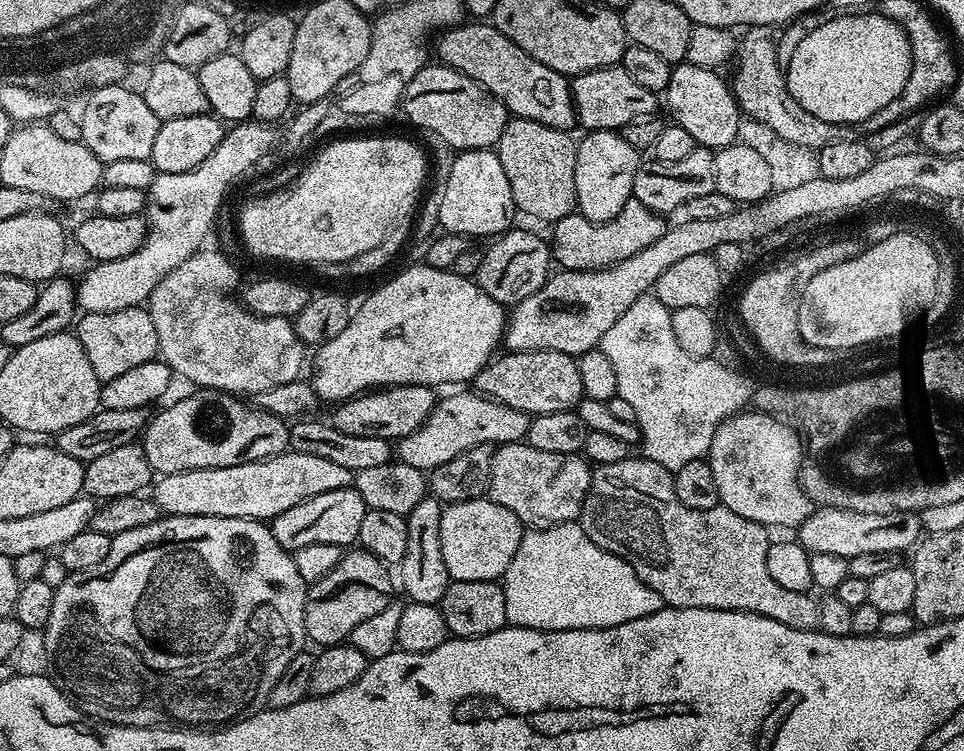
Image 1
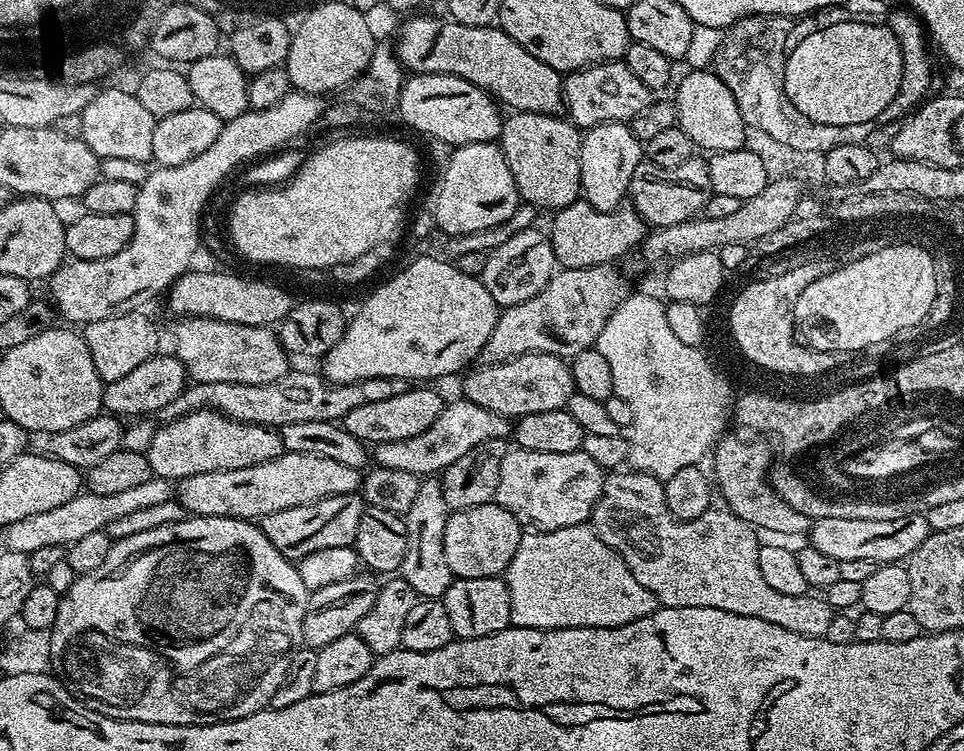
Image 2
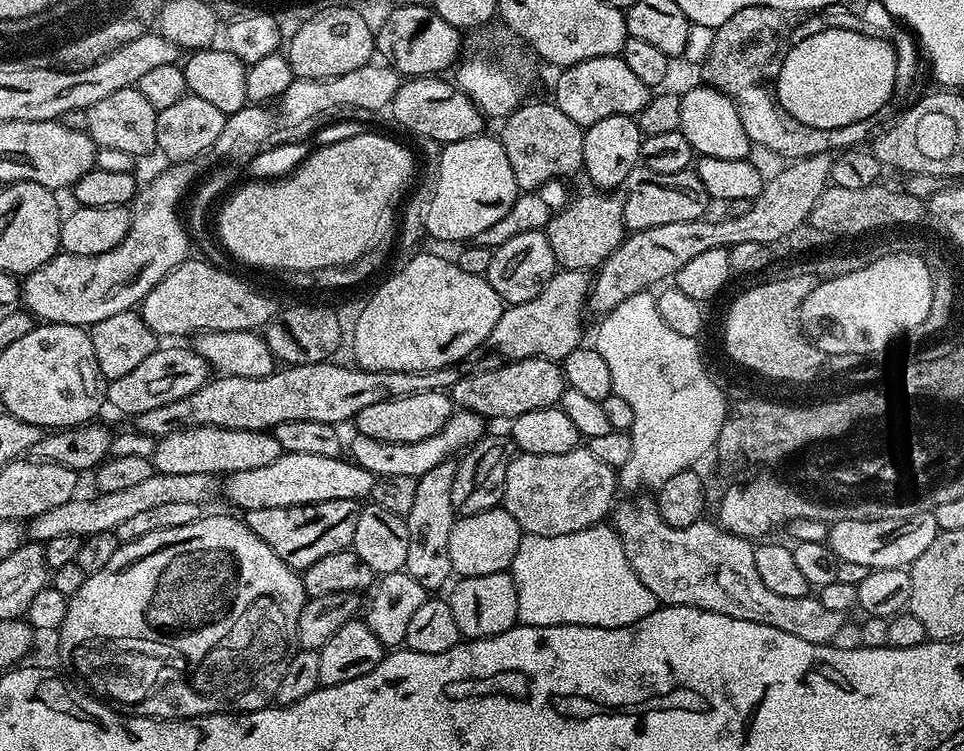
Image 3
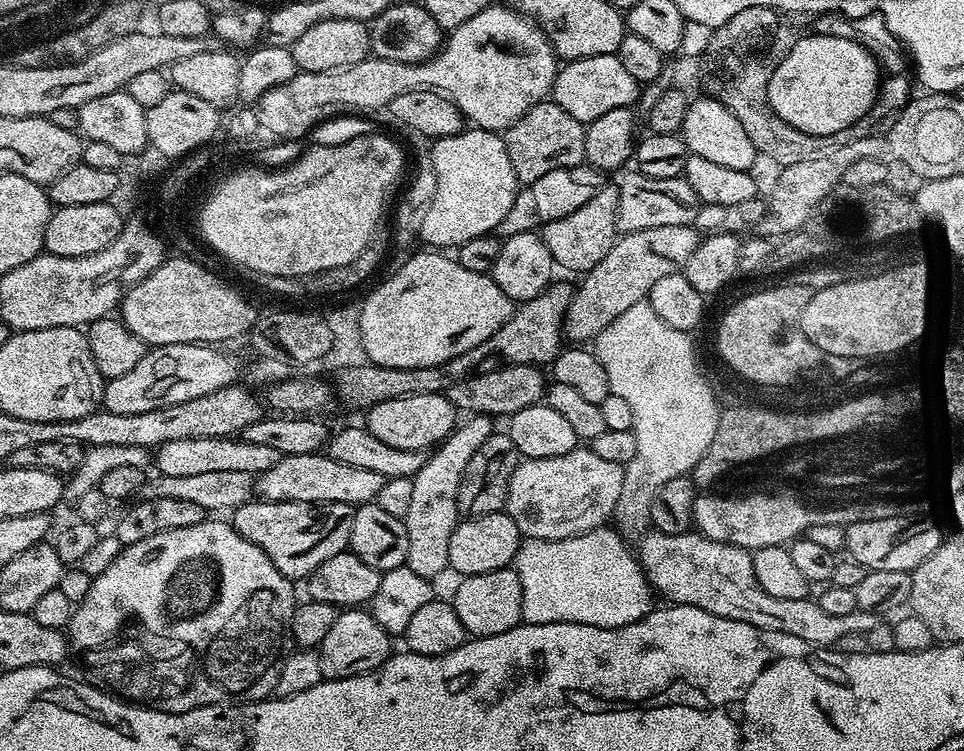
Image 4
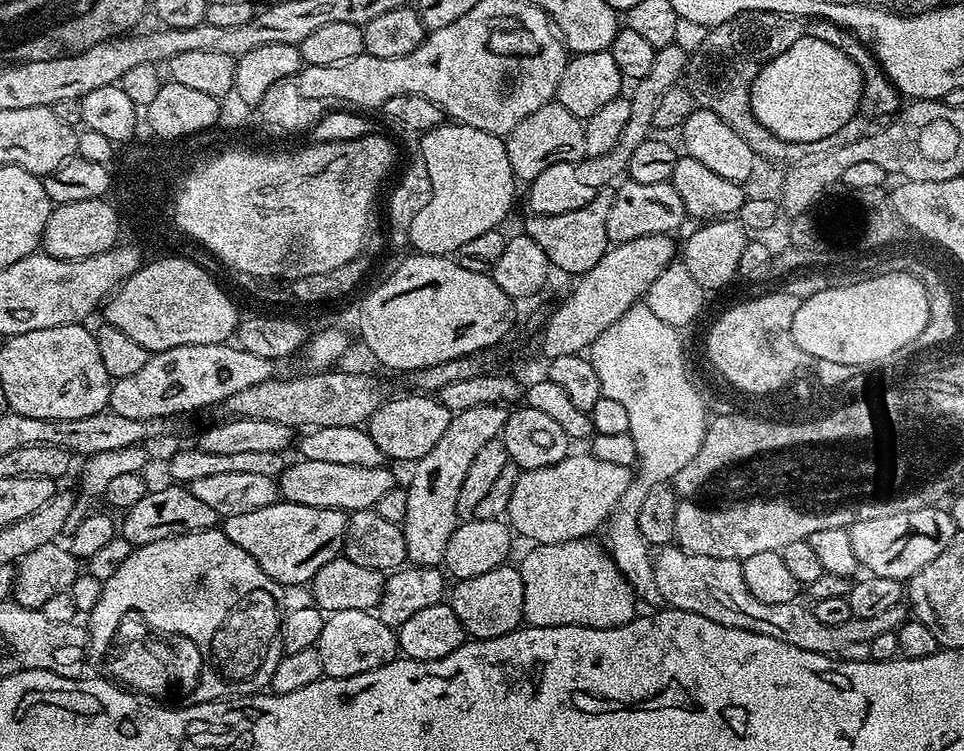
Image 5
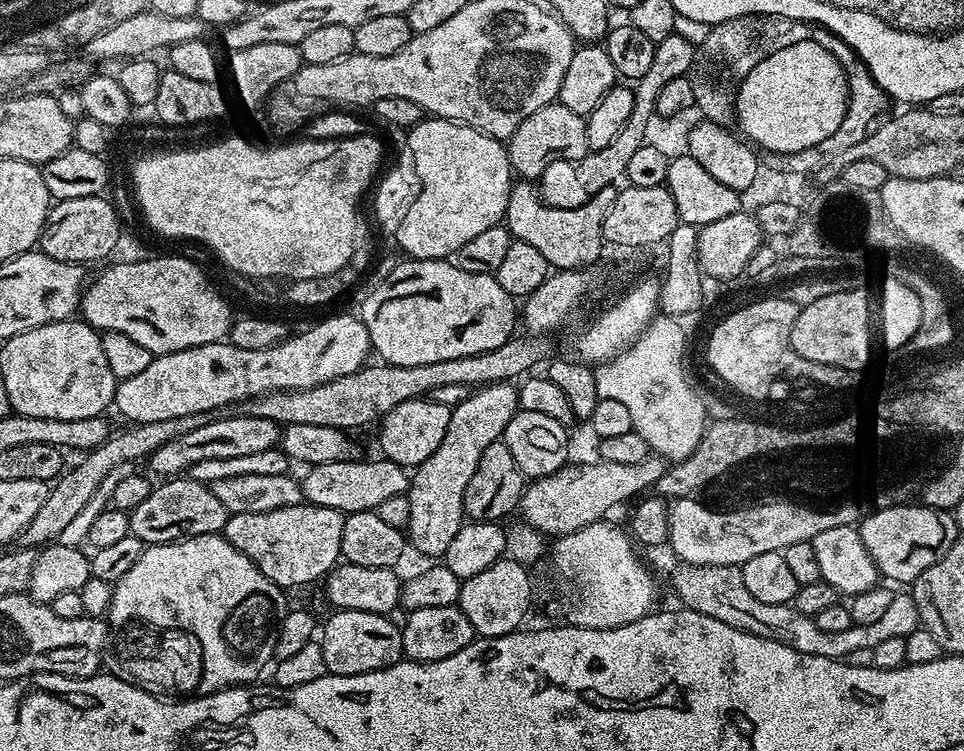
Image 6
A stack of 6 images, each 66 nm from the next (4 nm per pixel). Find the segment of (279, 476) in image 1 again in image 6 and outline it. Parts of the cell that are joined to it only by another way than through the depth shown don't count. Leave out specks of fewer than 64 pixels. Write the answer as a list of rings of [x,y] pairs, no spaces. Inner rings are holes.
[[[353,458],[309,467],[305,471],[308,473],[302,476],[304,500],[310,504],[326,506],[330,510],[347,514],[373,511],[378,506],[382,506],[386,498],[403,496],[407,493],[410,476],[403,466],[383,458],[359,460]]]

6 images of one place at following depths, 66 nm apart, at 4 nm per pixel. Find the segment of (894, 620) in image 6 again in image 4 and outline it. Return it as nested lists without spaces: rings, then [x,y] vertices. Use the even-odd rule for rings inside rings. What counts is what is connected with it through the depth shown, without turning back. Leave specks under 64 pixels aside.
[[[652,530],[639,541],[638,547],[638,561],[644,569],[644,577],[659,595],[661,592],[668,599],[665,601],[672,604],[698,606],[715,616],[746,622],[762,630],[792,634],[813,646],[834,646],[838,638],[846,638],[846,634],[865,635],[878,623],[874,612],[857,610],[830,618],[830,614],[825,614],[816,605],[815,599],[770,598],[754,578],[751,551],[709,540],[694,530],[678,534]]]

